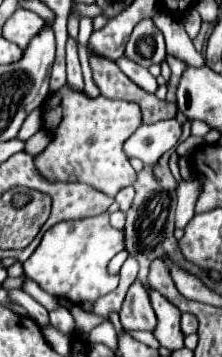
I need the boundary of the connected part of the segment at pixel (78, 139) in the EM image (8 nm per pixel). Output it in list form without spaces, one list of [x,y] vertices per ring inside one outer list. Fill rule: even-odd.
[[[64,85],[58,91],[52,91],[52,95],[40,105],[40,113],[42,113],[42,129],[46,129],[50,135],[48,147],[34,157],[34,165],[38,167],[38,173],[42,177],[50,181],[60,181],[60,183],[62,181],[64,183],[86,183],[110,197],[116,197],[120,189],[134,185],[136,171],[132,169],[128,157],[122,153],[122,143],[142,123],[142,111],[136,103],[116,101],[104,95],[90,99],[82,91],[70,91]]]

